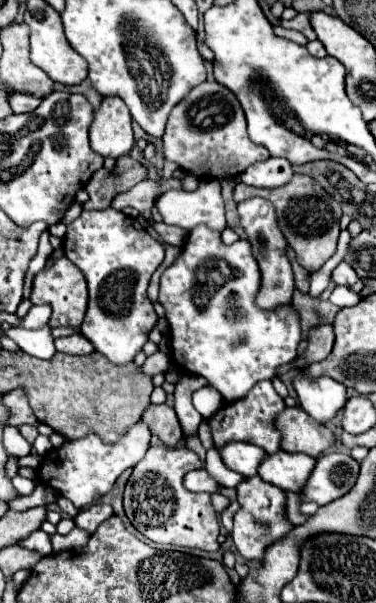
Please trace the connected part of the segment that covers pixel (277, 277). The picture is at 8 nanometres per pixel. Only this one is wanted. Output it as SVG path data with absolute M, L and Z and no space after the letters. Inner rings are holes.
M249 198L249 200L243 200L237 204L237 212L241 216L241 226L245 230L245 236L251 242L253 252L255 252L257 262L259 262L259 268L261 268L261 290L257 294L257 304L265 310L267 308L271 310L279 304L289 304L291 296L293 296L295 282L293 282L291 264L285 256L287 240L279 230L275 208L265 198Z

